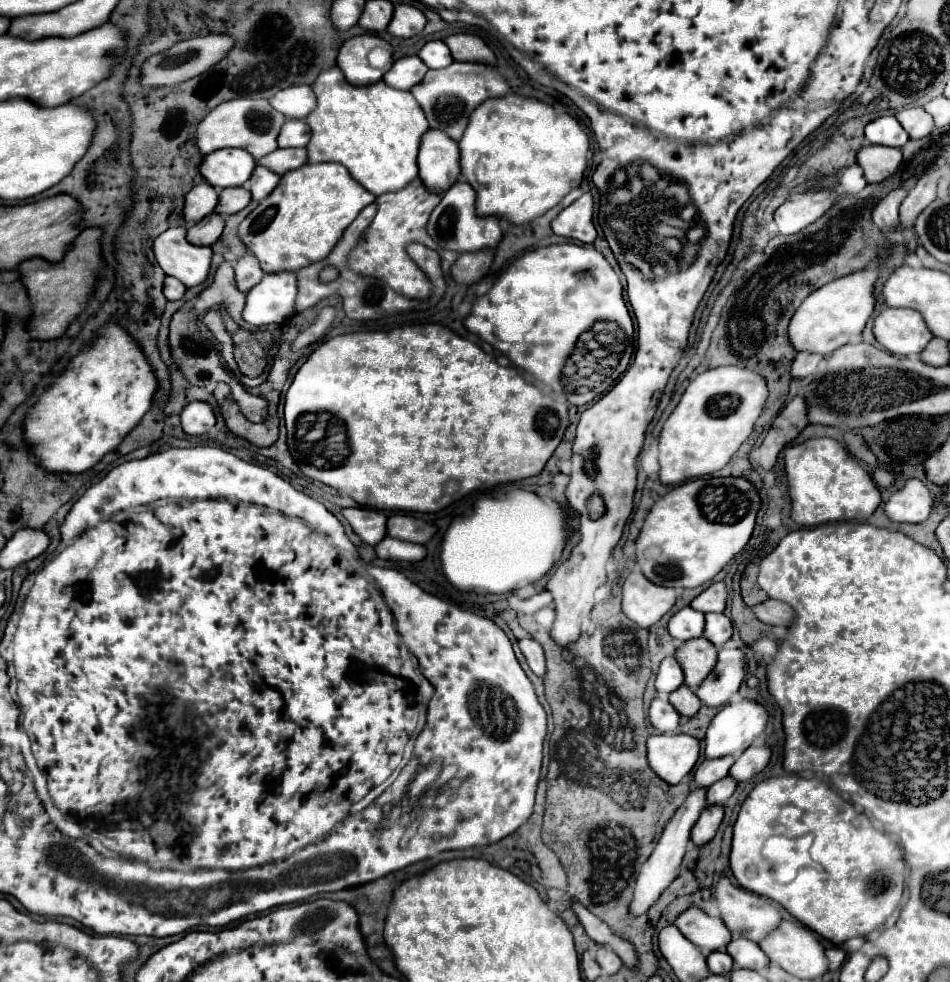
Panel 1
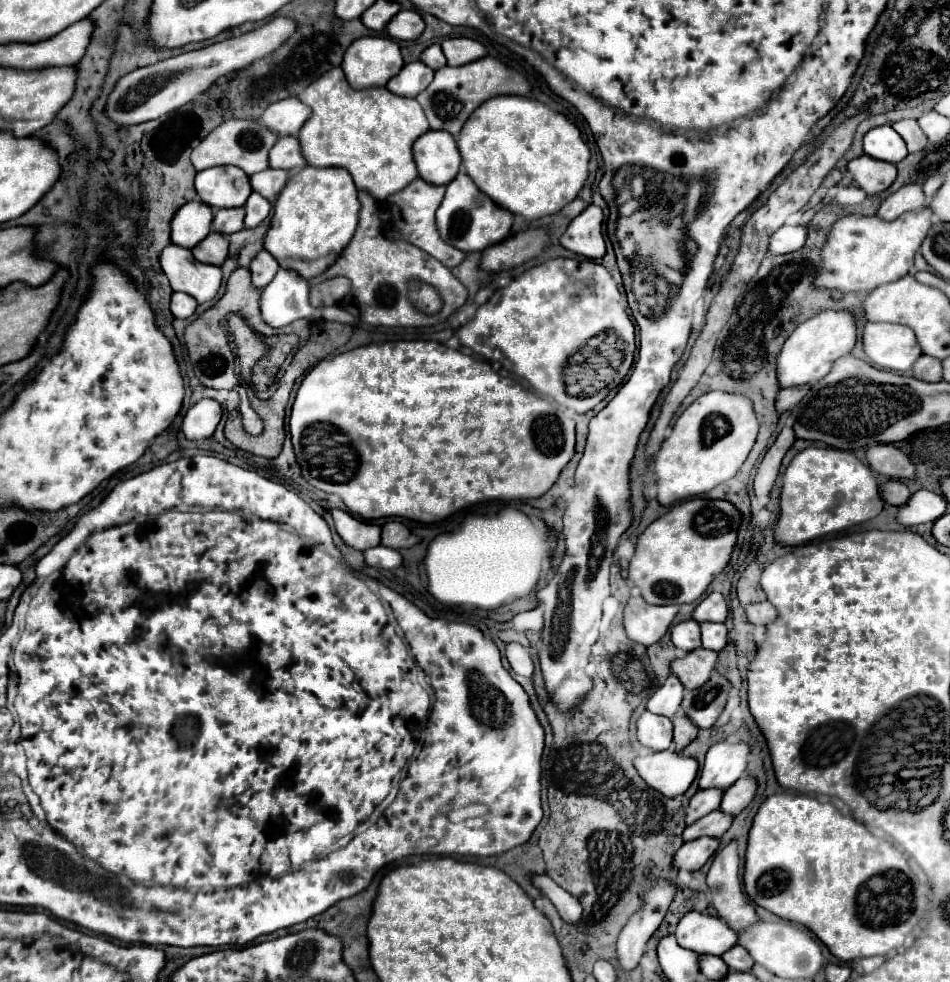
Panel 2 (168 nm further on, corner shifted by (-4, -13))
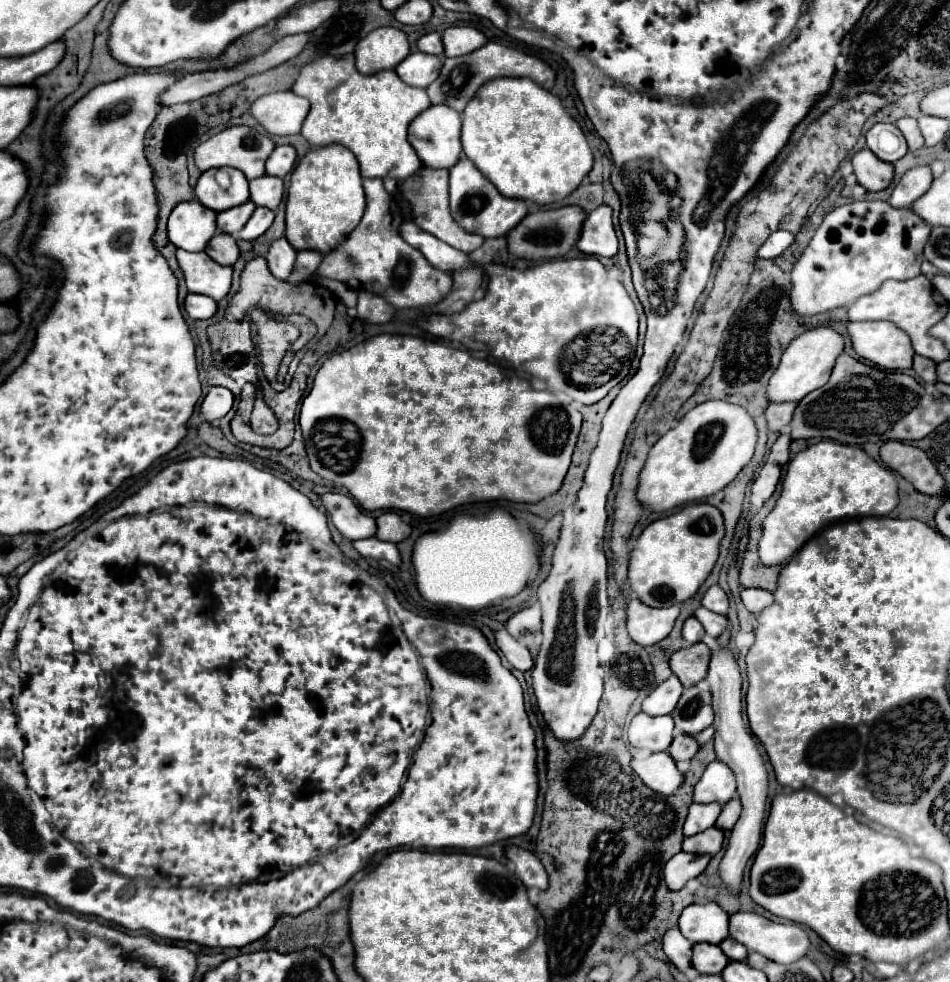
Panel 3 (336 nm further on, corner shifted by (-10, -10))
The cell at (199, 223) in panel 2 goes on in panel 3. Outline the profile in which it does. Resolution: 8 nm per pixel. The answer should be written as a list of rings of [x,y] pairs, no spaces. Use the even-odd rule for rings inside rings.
[[[199,201],[179,203],[169,215],[169,241],[185,251],[203,251],[215,235],[215,217],[217,213]]]

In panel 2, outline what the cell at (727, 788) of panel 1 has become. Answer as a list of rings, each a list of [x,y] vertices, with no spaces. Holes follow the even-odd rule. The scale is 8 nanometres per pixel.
[[[715,810],[711,814],[699,818],[699,822],[693,822],[691,826],[687,826],[685,832],[683,832],[683,840],[689,842],[689,840],[701,838],[701,836],[721,838],[729,830],[731,822],[733,822],[731,814],[723,814],[721,810]]]

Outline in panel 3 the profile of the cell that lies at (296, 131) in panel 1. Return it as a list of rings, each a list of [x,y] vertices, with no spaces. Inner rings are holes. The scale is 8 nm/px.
[[[291,145],[275,147],[275,151],[269,155],[269,159],[265,163],[265,173],[283,179],[293,169],[295,159],[297,159],[297,155],[295,155],[295,149]]]

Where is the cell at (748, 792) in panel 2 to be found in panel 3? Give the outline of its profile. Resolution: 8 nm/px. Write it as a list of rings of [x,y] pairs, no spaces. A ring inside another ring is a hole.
[[[737,799],[729,801],[727,807],[723,807],[723,811],[721,811],[721,815],[719,815],[715,827],[719,827],[721,831],[729,831],[729,829],[737,823],[739,813],[741,813],[741,805],[739,805],[739,801],[737,801]]]

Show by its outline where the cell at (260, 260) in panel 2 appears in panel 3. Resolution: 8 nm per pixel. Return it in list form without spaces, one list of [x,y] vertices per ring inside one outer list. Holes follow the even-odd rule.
[[[285,237],[273,241],[271,247],[269,247],[269,253],[267,253],[267,263],[269,263],[271,273],[277,279],[287,281],[289,275],[293,273],[295,255],[297,255],[297,251],[291,247],[291,243]]]

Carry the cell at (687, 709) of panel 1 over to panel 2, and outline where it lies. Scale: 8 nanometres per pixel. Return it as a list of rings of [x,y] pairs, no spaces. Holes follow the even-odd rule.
[[[683,714],[681,716],[677,716],[675,718],[675,738],[673,738],[673,742],[675,744],[679,744],[681,748],[685,748],[691,740],[695,740],[695,736],[697,736],[697,732],[699,732],[699,728],[689,720],[689,718],[683,718]]]

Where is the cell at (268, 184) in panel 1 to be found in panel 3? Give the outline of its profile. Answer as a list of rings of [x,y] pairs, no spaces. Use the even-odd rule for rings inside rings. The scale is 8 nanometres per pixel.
[[[257,207],[255,213],[251,215],[251,219],[247,221],[247,225],[239,231],[239,239],[243,241],[253,241],[257,237],[261,237],[273,223],[275,219],[275,213],[271,209],[265,209],[265,207]]]

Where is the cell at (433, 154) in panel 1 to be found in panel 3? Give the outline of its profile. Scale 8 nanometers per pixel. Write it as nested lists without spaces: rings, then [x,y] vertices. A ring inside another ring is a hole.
[[[431,105],[427,111],[419,113],[411,125],[409,125],[409,143],[417,151],[421,163],[429,169],[449,169],[457,163],[461,155],[461,139],[459,139],[459,129],[461,129],[461,117],[457,111],[445,105]]]

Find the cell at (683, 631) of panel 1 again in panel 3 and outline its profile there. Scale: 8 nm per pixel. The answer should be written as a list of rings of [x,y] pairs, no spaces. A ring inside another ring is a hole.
[[[689,617],[689,619],[685,621],[685,625],[683,625],[683,639],[685,639],[685,643],[687,643],[687,645],[693,645],[693,643],[703,641],[703,637],[705,637],[703,625],[701,625],[695,617]]]

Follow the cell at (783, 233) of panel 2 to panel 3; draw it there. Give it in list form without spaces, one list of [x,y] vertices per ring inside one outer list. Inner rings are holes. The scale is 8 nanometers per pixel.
[[[775,231],[757,251],[759,259],[775,259],[777,255],[781,255],[791,243],[795,241],[795,235],[789,231]]]

